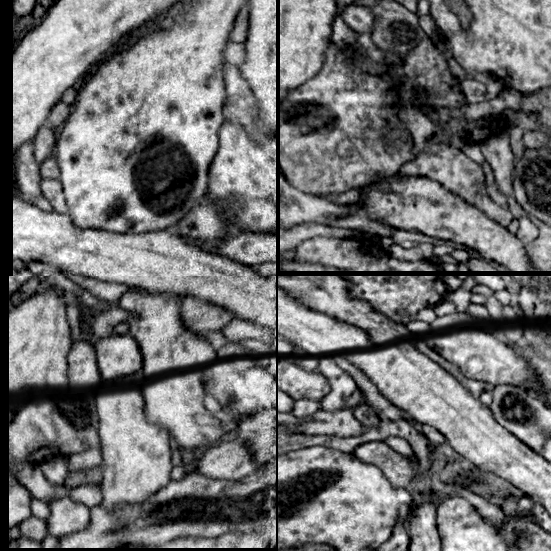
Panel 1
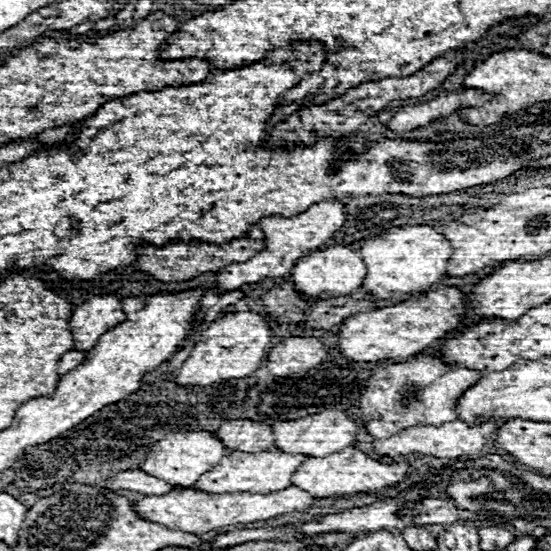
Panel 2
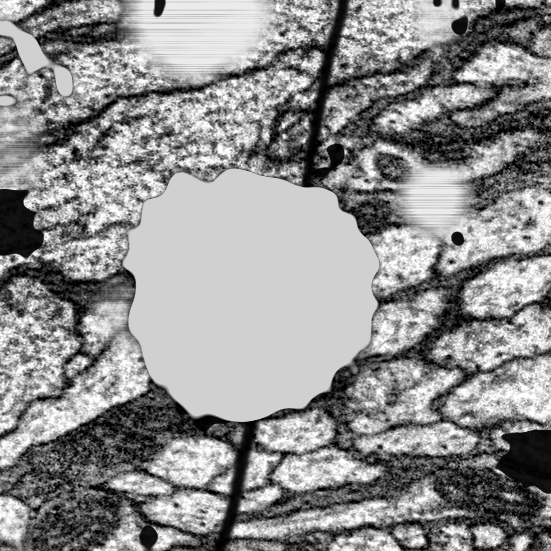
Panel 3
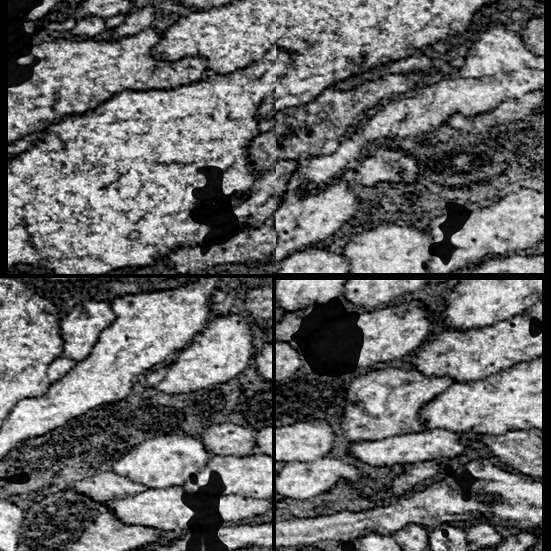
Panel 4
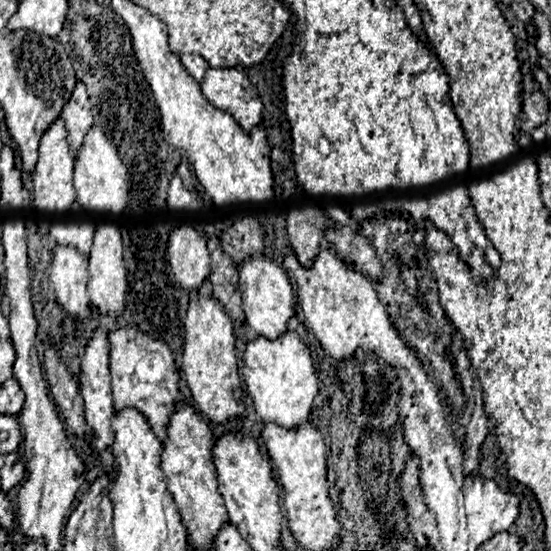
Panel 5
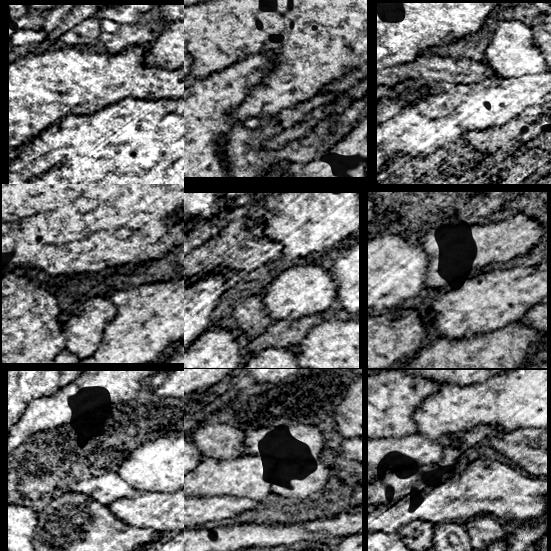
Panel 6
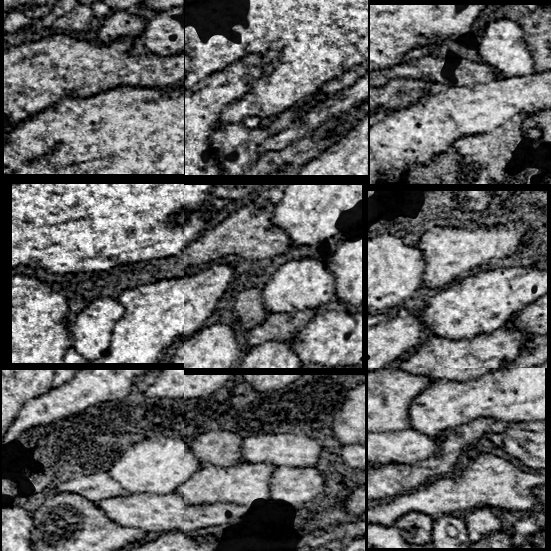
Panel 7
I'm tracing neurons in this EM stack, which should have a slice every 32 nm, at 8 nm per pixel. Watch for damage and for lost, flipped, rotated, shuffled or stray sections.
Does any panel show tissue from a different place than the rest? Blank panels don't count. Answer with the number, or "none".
1

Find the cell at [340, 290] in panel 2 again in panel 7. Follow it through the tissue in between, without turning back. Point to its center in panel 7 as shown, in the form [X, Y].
[301, 285]

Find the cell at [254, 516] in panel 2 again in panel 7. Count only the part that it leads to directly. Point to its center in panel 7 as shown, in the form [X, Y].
[151, 513]

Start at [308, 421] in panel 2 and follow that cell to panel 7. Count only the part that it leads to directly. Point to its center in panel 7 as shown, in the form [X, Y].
[283, 451]

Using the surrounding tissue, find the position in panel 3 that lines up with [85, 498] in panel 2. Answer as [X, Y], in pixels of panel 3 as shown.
[93, 500]

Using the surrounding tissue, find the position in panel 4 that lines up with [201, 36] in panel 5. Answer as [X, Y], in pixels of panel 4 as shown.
[31, 364]

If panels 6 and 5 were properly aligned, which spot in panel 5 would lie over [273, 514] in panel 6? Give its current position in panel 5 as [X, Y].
[34, 243]

